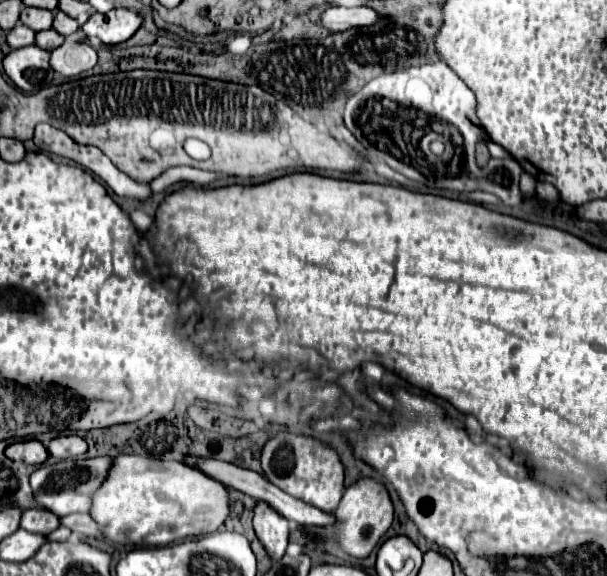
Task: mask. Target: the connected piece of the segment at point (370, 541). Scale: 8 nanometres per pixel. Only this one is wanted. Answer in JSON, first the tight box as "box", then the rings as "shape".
{"box":[334,479,394,559],"shape":[[[360,479],[344,491],[338,509],[334,511],[334,517],[336,517],[334,521],[336,543],[340,545],[340,549],[350,557],[366,559],[374,551],[382,535],[388,531],[392,517],[394,517],[394,509],[392,509],[388,491],[380,481]]]}

